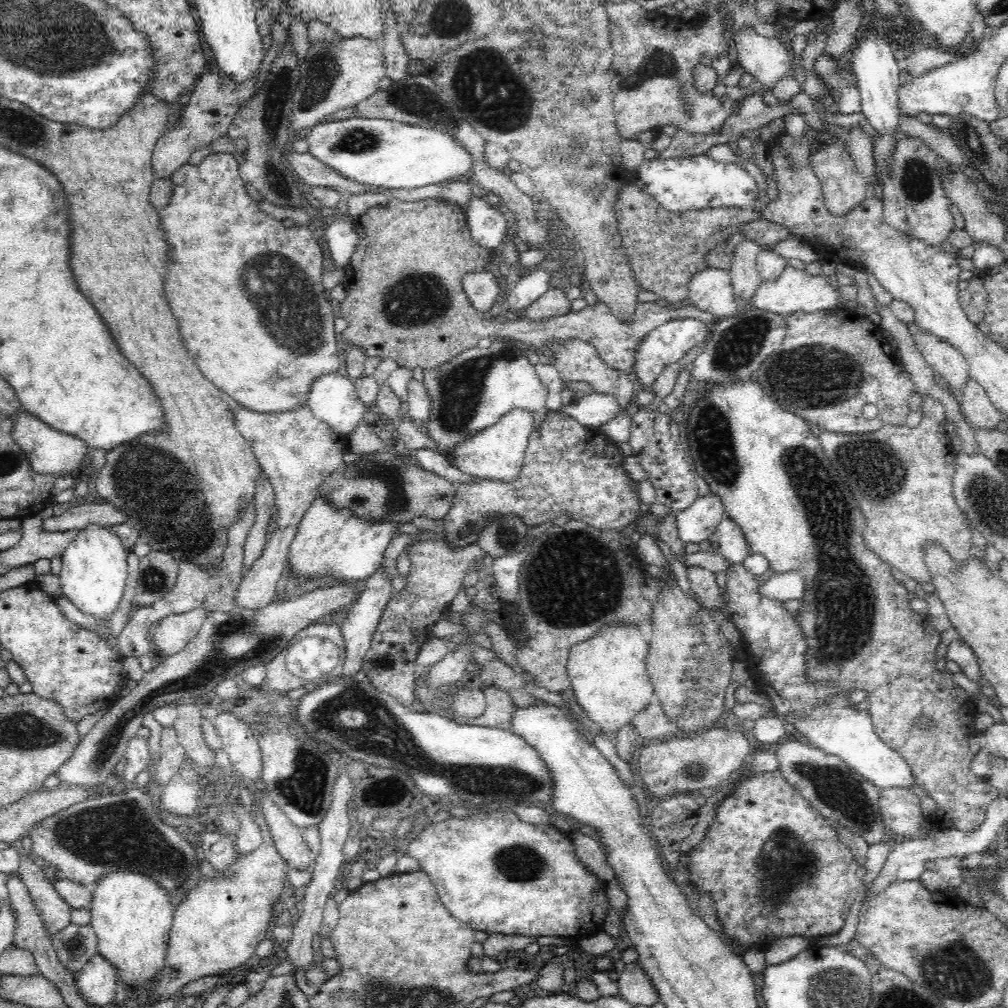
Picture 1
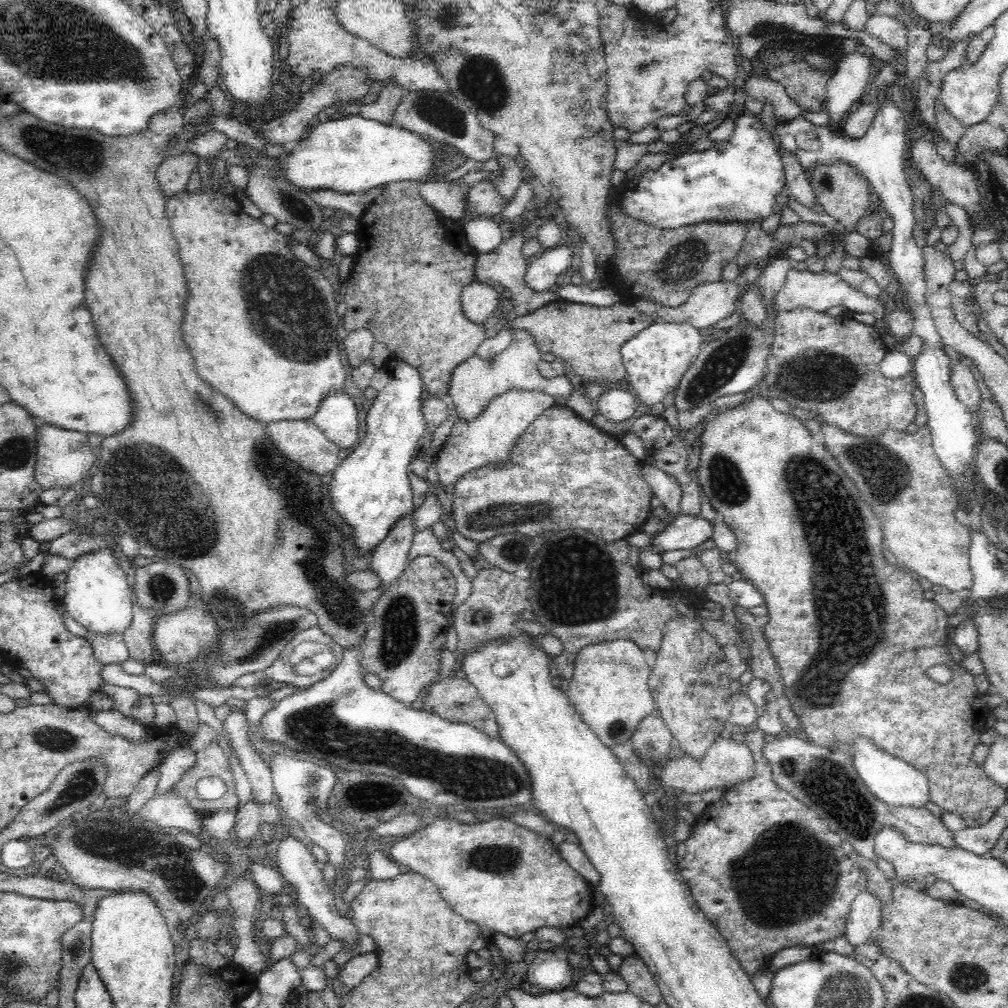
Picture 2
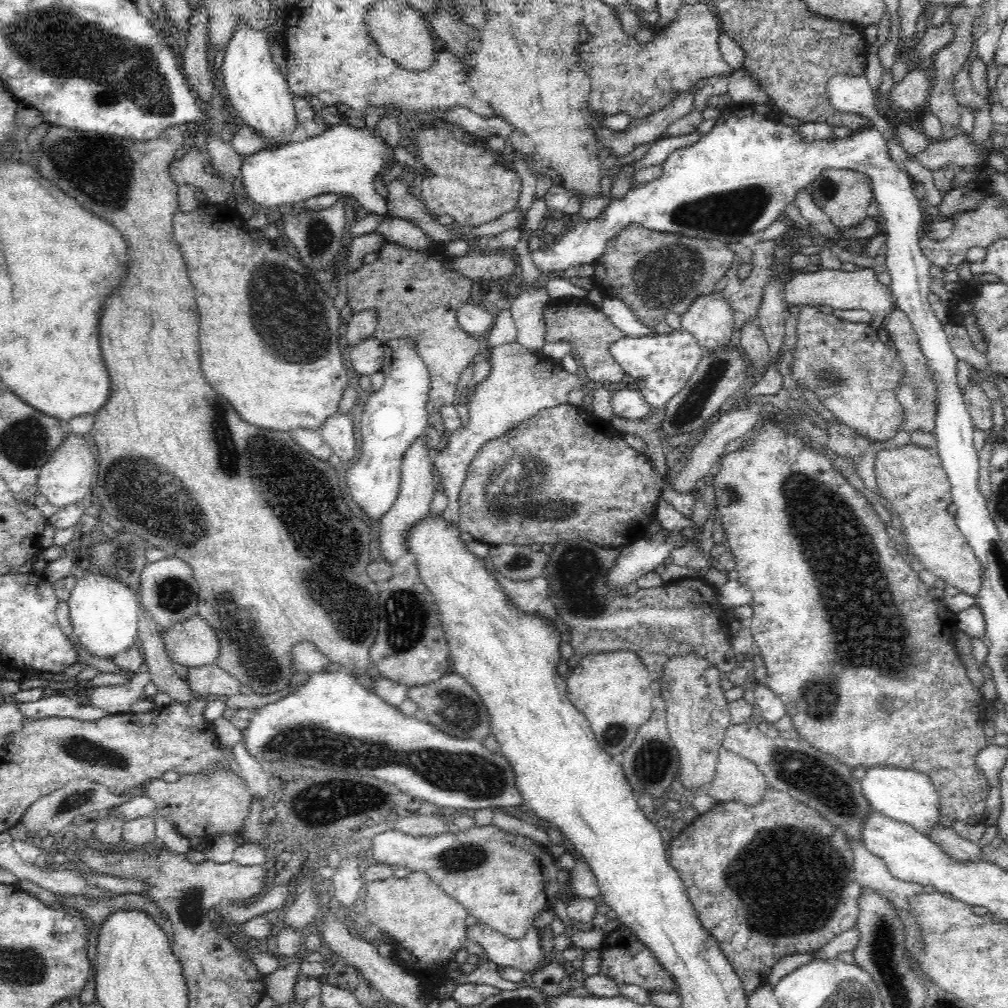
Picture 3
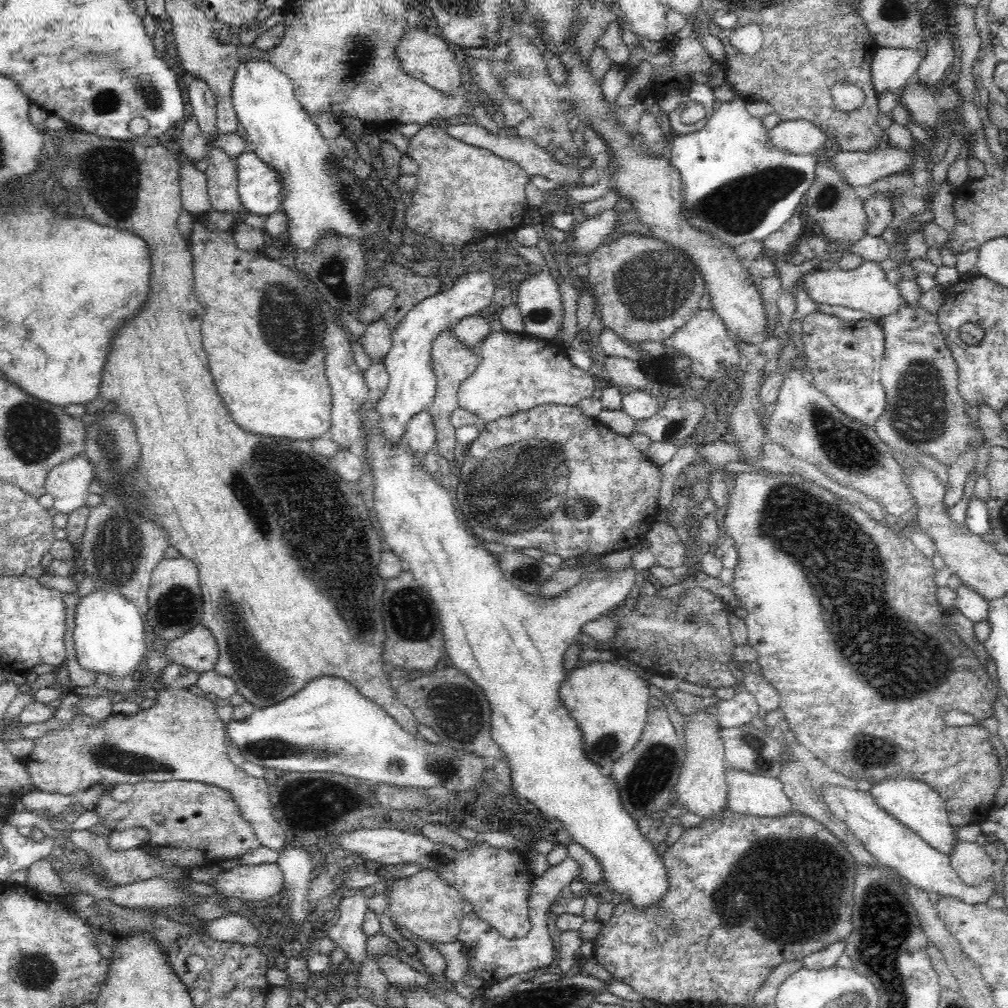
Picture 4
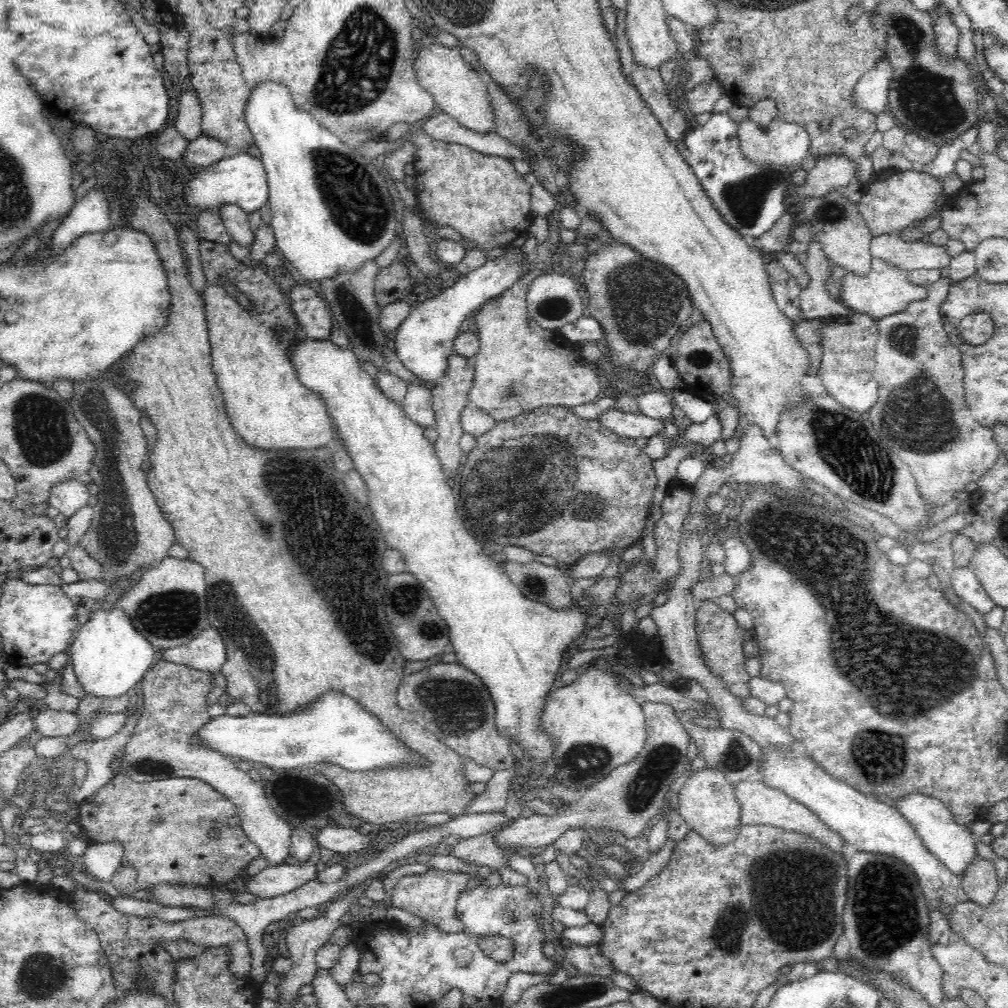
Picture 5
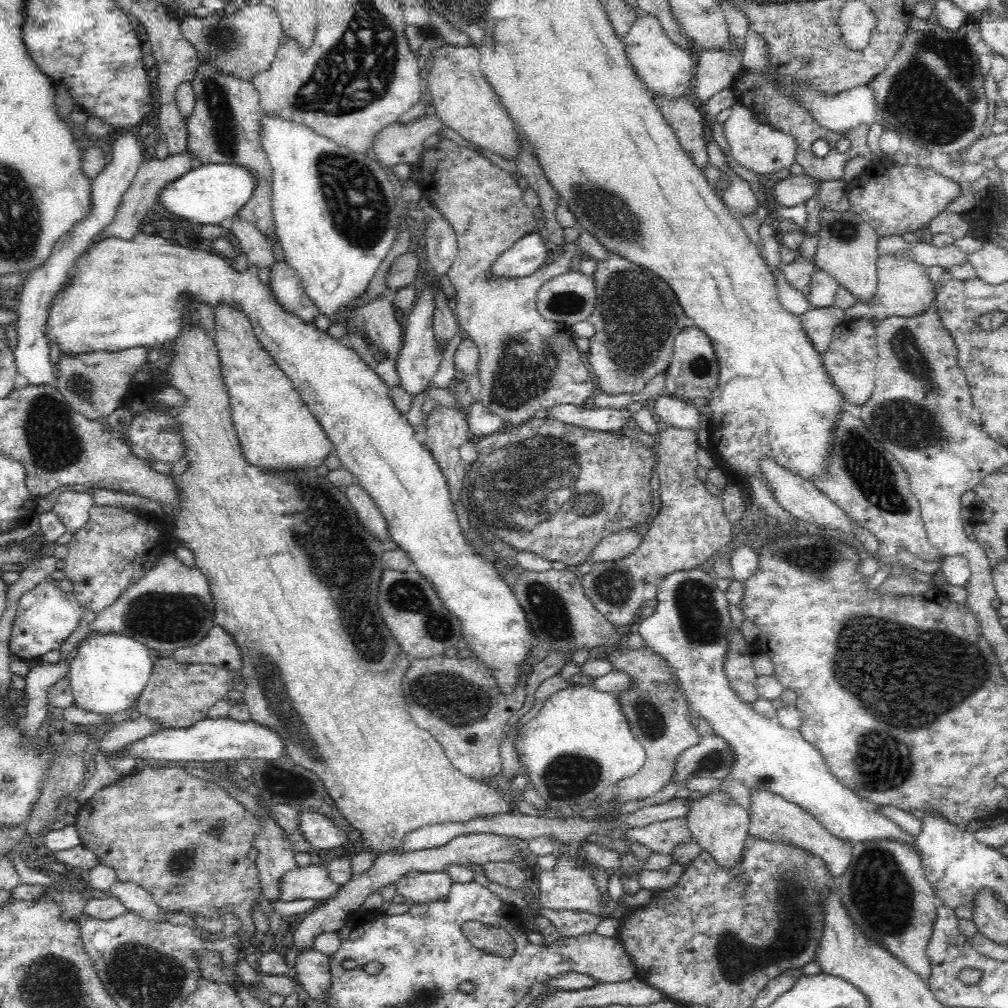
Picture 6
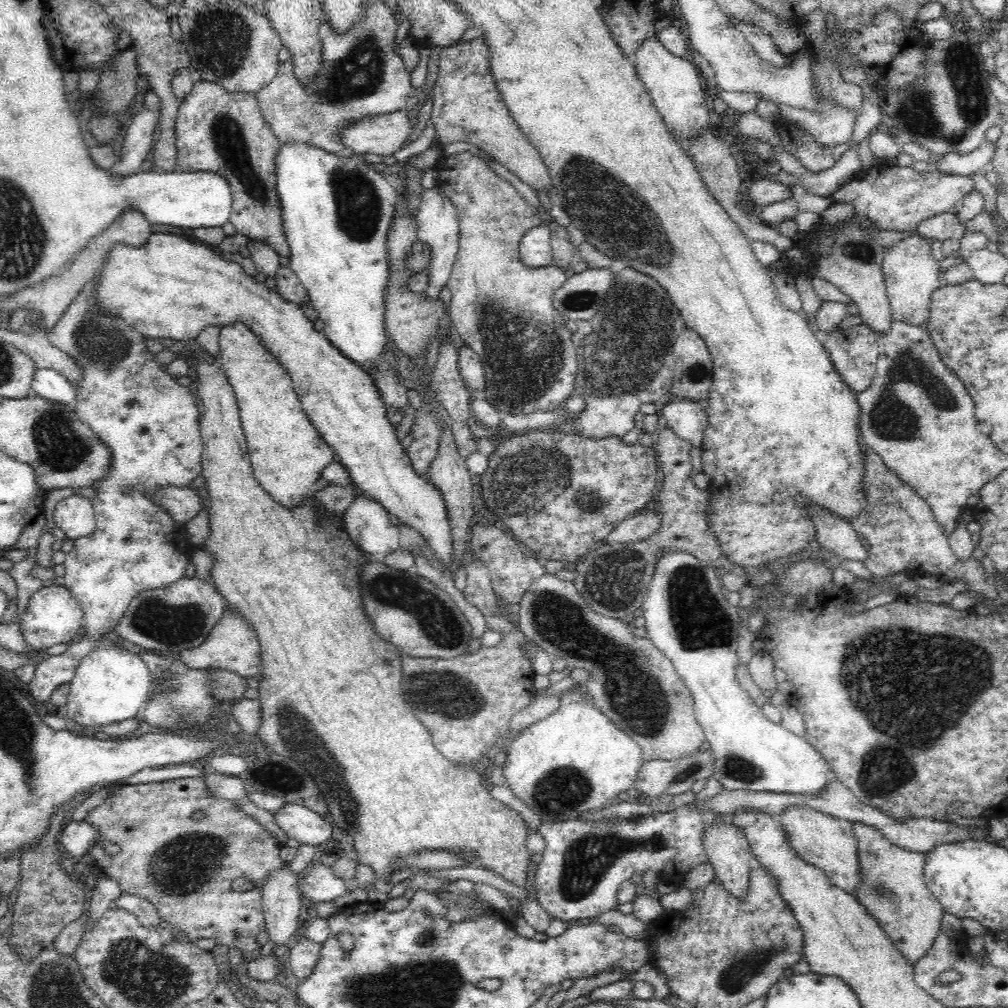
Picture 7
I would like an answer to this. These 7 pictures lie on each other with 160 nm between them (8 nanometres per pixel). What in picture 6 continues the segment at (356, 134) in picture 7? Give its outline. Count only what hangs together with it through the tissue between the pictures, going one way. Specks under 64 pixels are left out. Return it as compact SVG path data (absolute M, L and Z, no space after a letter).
M433 112L421 115L410 125L393 123L376 134L369 153L385 168L402 163L412 165L421 158L424 140L443 130L443 126Z

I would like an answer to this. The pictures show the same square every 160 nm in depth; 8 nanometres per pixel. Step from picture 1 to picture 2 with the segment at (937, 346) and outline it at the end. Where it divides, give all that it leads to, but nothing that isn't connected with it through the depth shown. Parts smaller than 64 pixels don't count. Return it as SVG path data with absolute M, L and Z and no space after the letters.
M962 361L952 362L951 364L951 385L954 387L958 400L964 406L967 406L967 409L974 416L979 414L982 395L976 384L974 374Z

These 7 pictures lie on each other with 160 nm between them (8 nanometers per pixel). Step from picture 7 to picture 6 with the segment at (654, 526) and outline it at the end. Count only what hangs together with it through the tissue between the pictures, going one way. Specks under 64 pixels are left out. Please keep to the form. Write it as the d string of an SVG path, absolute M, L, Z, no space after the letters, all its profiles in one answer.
M625 529L604 538L591 553L590 562L614 562L622 556L631 555L643 542L644 536L636 529Z

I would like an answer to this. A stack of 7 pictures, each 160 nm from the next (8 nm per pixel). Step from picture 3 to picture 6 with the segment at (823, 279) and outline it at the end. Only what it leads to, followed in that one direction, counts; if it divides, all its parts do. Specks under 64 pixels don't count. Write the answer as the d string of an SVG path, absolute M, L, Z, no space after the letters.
M882 254L877 260L877 291L872 300L856 299L855 304L845 310L845 320L869 319L876 323L892 315L908 318L921 315L933 305L938 287L930 280L927 268L916 264L905 254Z

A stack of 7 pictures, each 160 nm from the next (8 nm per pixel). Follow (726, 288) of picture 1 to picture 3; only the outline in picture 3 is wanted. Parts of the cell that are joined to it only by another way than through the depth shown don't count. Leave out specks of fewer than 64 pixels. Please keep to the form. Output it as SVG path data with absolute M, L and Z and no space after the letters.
M722 293L707 294L697 298L681 316L681 328L690 333L704 353L714 352L715 348L735 342L735 328L730 303L724 300Z

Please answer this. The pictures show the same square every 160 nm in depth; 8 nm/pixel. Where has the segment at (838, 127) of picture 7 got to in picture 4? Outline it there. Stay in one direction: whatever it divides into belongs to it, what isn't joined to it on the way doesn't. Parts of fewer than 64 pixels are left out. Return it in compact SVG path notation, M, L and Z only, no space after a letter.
M878 47L871 61L871 81L876 96L884 93L898 96L906 82L915 74L924 59L926 47L913 50L903 48Z

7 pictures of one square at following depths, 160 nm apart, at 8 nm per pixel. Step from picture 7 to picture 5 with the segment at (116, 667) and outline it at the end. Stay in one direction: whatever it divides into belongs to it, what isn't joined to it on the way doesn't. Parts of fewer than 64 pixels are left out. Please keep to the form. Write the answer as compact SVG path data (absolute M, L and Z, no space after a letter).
M96 610L90 613L87 622L76 630L68 648L68 660L83 694L111 699L137 690L138 684L155 662L156 648L132 626L122 610Z

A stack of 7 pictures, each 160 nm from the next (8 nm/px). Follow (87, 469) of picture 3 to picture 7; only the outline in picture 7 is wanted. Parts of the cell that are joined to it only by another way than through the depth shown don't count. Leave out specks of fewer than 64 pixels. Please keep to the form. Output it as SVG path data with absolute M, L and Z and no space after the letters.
M74 495L58 502L53 512L53 522L64 531L66 539L83 538L96 529L90 499Z

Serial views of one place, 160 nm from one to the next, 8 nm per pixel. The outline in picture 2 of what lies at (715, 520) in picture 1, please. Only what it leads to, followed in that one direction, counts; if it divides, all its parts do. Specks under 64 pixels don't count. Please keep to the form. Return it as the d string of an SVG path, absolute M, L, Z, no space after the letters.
M681 514L666 527L651 538L648 546L660 556L671 550L692 550L713 539L713 526L700 515Z

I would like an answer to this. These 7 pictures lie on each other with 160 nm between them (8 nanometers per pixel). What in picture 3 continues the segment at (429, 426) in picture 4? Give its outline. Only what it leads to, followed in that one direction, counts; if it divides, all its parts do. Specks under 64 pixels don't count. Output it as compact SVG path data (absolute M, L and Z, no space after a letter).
M427 432L412 442L411 446L403 454L401 462L401 480L399 492L395 504L380 519L380 552L390 564L398 560L402 554L406 554L407 543L405 538L411 527L420 519L425 518L430 511L436 484L432 475L433 461L426 443L424 442Z

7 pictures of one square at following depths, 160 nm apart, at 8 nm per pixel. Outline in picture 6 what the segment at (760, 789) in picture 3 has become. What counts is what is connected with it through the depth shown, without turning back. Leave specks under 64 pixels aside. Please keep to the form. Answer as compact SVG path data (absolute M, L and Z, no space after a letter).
M752 791L750 793L749 811L752 811L749 822L749 834L757 839L771 840L772 842L791 843L808 853L823 859L824 864L831 871L832 878L839 882L848 868L853 857L853 844L830 834L813 814L804 807L784 800L784 797L770 791Z

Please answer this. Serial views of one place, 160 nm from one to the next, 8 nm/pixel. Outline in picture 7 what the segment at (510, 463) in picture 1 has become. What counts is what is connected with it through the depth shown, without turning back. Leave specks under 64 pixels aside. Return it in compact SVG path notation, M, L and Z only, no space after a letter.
M458 156L448 157L435 165L437 188L450 198L459 218L458 250L447 286L451 290L449 312L465 344L479 355L485 370L485 398L504 414L530 414L552 411L568 398L574 388L576 350L565 328L567 318L553 308L553 294L570 276L554 266L535 269L520 260L519 244L524 233L541 224L538 206L529 205L515 187L485 164L468 168L458 164Z

